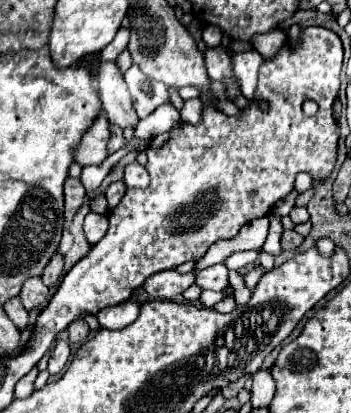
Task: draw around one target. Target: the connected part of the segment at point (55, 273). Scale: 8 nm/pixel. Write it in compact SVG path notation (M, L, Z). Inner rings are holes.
M55 252L51 256L51 260L47 262L45 270L43 270L43 276L41 276L43 278L43 284L47 284L47 286L57 284L59 278L61 278L61 272L63 272L63 256L59 252Z

